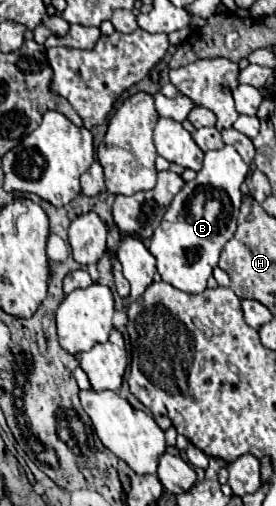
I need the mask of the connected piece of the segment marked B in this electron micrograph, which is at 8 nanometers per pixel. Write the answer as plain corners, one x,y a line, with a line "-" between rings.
233,146
205,152
205,162
197,178
185,182
179,194
175,194
159,228
151,236
149,252
157,258
157,272
167,284
187,294
199,294
207,288
221,248
235,234
241,208
241,184
247,180
249,170

